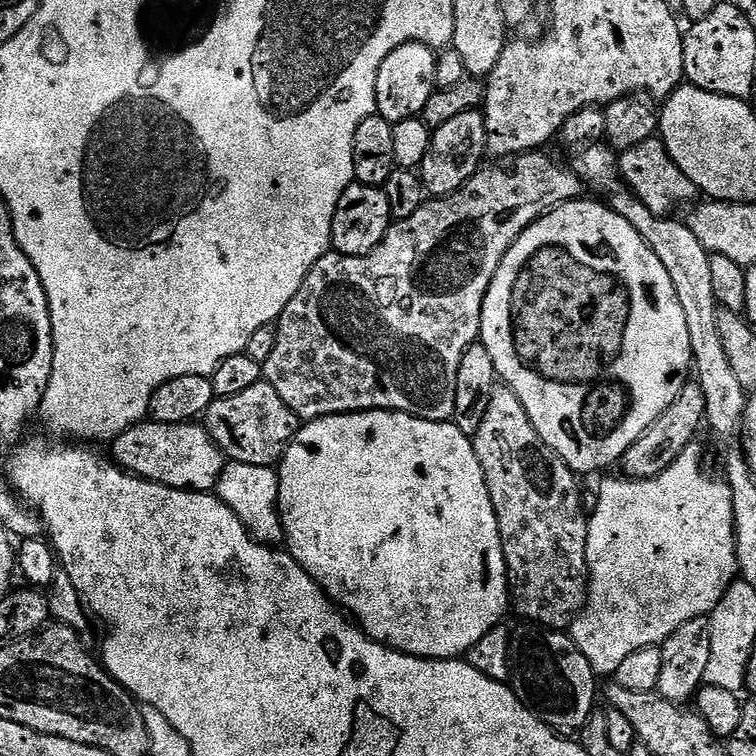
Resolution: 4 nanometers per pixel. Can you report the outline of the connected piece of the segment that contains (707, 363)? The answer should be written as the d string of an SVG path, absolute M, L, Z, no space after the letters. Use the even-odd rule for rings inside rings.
M601 142L583 145L577 152L580 153L570 161L570 167L575 172L576 177L580 179L581 185L585 189L593 188L594 191L609 196L609 198L604 198L610 201L611 208L619 216L626 218L626 222L630 222L630 226L634 226L634 230L638 230L642 242L646 242L646 246L650 246L650 250L654 250L654 254L658 254L658 262L662 262L662 266L666 266L666 274L670 274L670 282L674 282L674 294L678 294L682 314L686 316L686 330L690 330L694 380L700 385L702 394L706 394L704 418L707 427L712 427L712 432L716 436L732 436L735 432L737 435L742 428L746 393L742 382L738 382L738 378L734 375L734 369L726 359L726 350L722 350L722 334L718 334L718 318L721 309L714 298L714 286L710 275L710 253L698 242L698 238L694 238L694 234L681 221L679 224L678 221L672 220L673 218L654 215L650 206L646 206L635 194L628 191L624 181L620 178L620 162L615 148L610 148L607 143Z

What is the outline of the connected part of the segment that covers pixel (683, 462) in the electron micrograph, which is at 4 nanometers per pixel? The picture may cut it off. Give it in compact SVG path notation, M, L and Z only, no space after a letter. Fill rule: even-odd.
M694 442L674 458L674 462L662 474L649 480L604 480L600 484L600 493L596 496L596 509L591 509L588 516L588 541L586 542L586 562L588 563L588 587L584 607L576 613L570 624L570 635L578 650L584 653L586 662L596 672L597 677L611 677L622 666L625 658L630 658L634 650L654 648L663 644L678 626L691 620L707 617L722 602L726 590L731 584L737 583L738 565L736 562L736 523L734 522L734 502L732 492L723 479L715 480L704 473L704 452L699 448L699 443Z

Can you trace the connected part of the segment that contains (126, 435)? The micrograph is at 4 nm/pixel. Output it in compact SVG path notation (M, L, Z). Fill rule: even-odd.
M154 419L127 428L111 441L111 459L125 472L183 492L212 492L226 463L220 447L199 423L159 424Z

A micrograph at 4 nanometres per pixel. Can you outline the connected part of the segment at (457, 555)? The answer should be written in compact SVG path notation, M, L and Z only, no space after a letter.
M379 410L375 412L349 412L346 416L324 416L321 420L309 420L292 439L292 445L286 450L283 460L278 465L278 475L280 478L280 521L284 527L286 551L300 563L302 570L306 570L306 574L310 574L310 578L323 590L328 599L343 609L355 621L360 631L364 632L371 640L377 640L379 644L385 644L387 648L393 648L395 652L404 652L408 656L418 656L421 660L455 660L467 654L474 646L474 642L479 642L485 634L490 634L490 630L503 621L500 619L503 618L504 611L509 611L510 608L510 589L508 587L508 567L504 561L502 538L498 530L498 518L494 514L494 502L490 502L490 490L486 486L486 478L482 474L478 454L474 450L470 437L462 434L462 430L458 430L456 424L430 422L407 416L401 412L382 412Z

